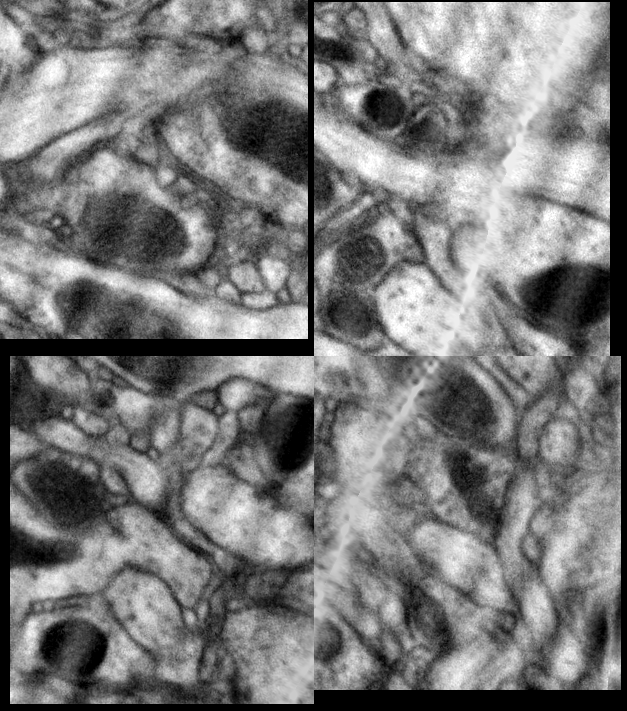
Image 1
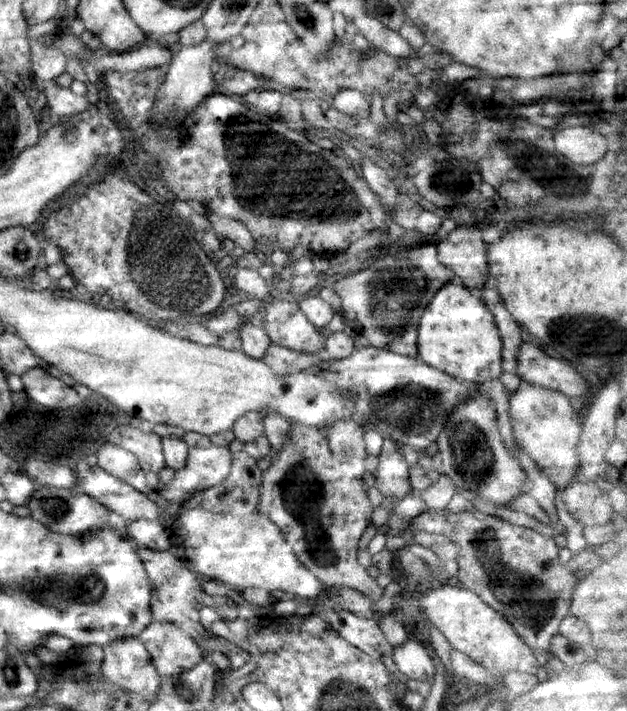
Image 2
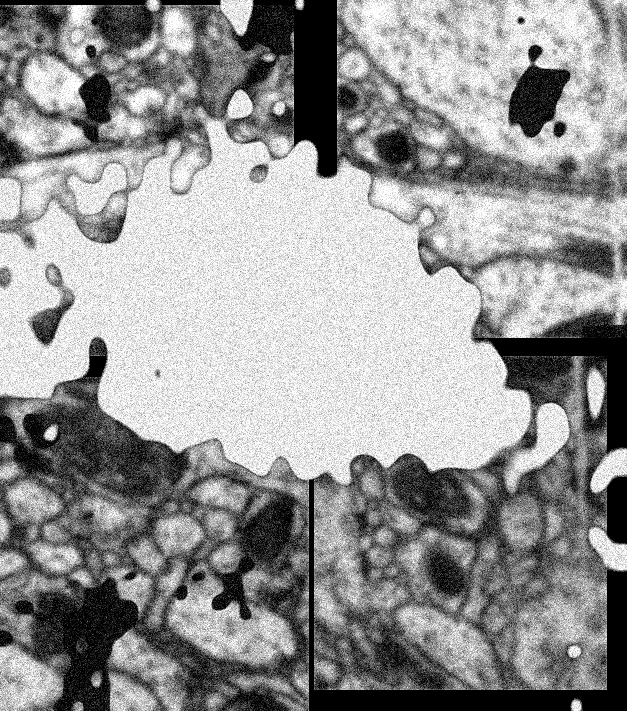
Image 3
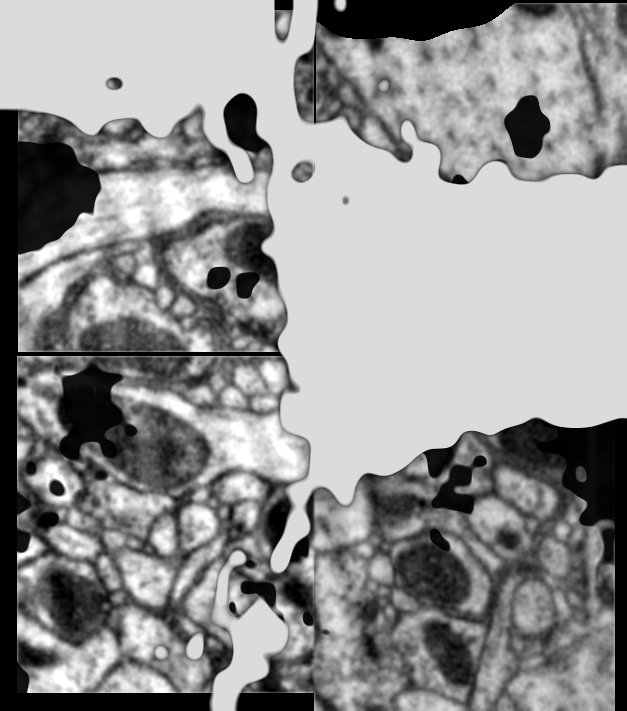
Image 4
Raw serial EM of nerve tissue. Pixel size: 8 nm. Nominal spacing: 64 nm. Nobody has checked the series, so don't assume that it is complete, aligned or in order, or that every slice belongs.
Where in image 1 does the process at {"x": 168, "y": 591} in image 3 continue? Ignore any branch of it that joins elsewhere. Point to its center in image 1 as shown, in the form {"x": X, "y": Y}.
{"x": 229, "y": 428}

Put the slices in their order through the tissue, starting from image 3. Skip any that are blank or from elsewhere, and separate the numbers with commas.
3, 4, 1, 2

